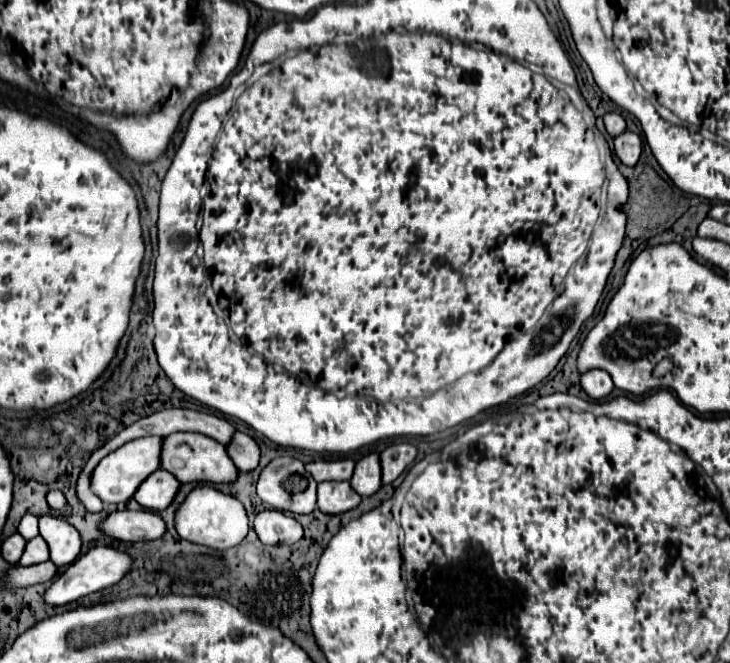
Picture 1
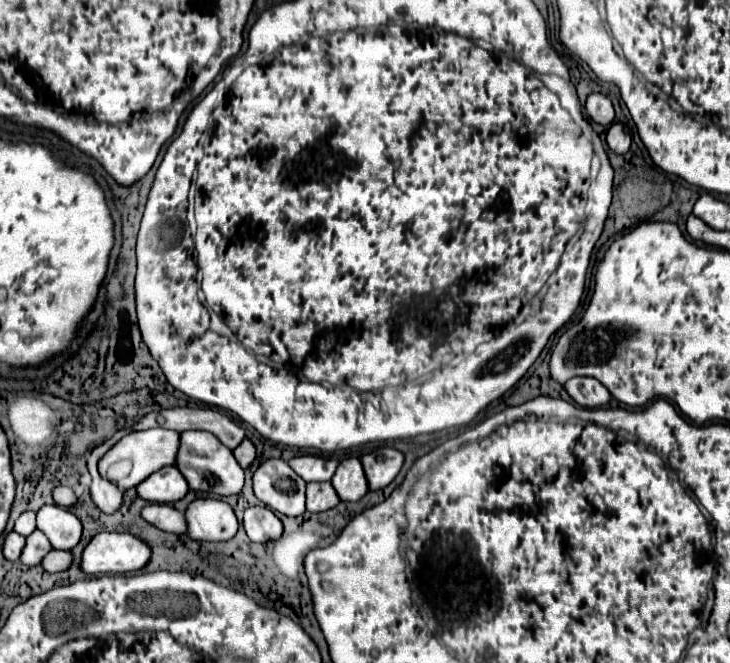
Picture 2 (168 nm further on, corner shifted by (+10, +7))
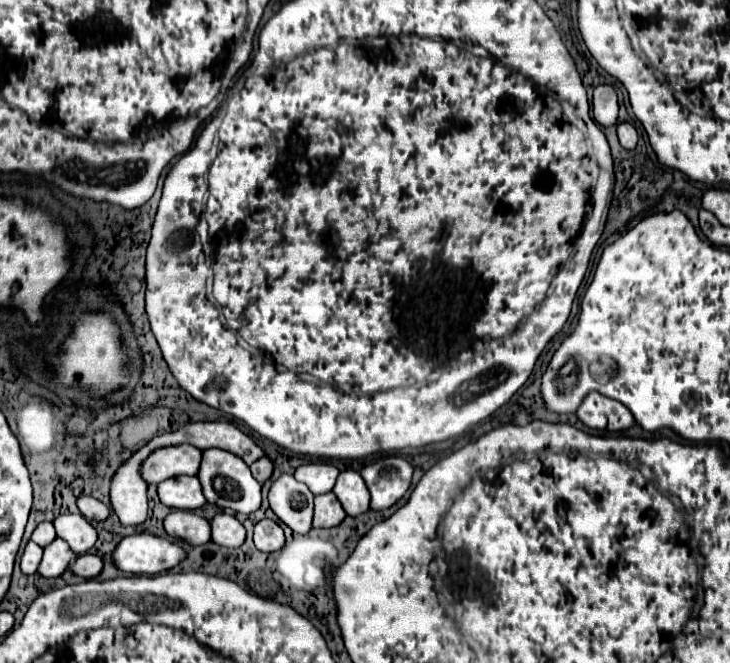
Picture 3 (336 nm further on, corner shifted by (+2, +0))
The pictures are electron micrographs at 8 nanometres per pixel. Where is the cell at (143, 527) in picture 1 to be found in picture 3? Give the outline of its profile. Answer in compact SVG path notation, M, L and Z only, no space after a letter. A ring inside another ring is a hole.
M173 511L165 517L163 527L167 535L181 539L189 545L203 545L211 539L209 521L191 511Z

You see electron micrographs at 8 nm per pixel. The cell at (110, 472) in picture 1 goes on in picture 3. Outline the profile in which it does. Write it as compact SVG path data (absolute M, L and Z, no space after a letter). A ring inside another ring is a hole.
M193 445L161 447L141 465L141 477L147 485L157 485L177 475L197 475L201 463L201 449Z

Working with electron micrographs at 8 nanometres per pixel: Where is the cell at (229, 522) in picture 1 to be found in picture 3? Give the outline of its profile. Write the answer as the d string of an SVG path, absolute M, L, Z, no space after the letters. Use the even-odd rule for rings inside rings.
M217 513L211 519L211 541L221 547L241 547L245 543L245 527L237 517Z

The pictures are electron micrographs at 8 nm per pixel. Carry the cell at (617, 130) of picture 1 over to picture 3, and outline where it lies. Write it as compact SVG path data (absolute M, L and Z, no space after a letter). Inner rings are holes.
M599 85L593 91L593 117L599 125L611 127L617 125L617 93L611 85Z

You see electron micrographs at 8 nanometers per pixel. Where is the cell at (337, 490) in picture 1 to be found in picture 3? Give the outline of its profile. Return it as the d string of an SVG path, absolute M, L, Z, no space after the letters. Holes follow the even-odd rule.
M333 493L317 495L315 497L315 517L313 527L335 527L345 519L345 511L339 503L339 499Z

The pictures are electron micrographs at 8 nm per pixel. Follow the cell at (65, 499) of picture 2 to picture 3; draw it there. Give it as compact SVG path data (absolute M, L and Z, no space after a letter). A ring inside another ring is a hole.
M79 497L79 499L77 499L77 507L79 507L81 515L87 517L87 519L103 521L103 519L107 519L107 515L109 515L109 509L107 509L101 501L97 501L95 497Z

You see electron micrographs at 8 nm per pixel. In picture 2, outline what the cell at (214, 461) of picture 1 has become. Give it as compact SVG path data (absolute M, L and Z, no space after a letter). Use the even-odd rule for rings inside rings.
M201 430L181 434L181 448L179 448L175 466L181 470L191 490L215 494L219 498L239 494L245 482L245 472L239 466L239 462L235 460L233 452L227 446L223 446L213 434L201 432Z

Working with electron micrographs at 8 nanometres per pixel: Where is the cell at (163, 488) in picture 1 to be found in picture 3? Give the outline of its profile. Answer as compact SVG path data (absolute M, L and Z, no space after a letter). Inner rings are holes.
M179 475L173 479L167 479L157 485L157 495L163 505L171 509L199 509L205 503L205 497L201 493L201 483L197 477Z

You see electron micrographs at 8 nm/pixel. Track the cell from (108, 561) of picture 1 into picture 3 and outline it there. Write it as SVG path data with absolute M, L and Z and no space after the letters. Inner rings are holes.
M137 533L123 537L113 551L113 565L127 575L157 575L185 559L185 551L167 539Z

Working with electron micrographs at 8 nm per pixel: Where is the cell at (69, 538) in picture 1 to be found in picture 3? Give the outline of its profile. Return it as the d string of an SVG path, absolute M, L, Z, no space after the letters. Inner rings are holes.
M59 515L53 525L57 537L63 539L75 555L87 553L97 541L97 531L83 515Z

